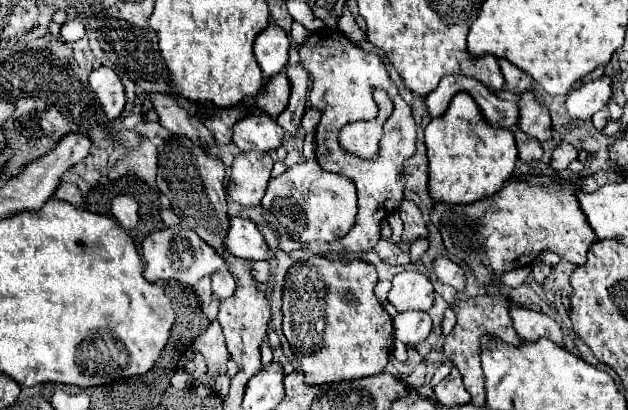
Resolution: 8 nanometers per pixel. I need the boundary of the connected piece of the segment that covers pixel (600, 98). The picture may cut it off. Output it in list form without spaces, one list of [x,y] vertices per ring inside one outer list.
[[[602,76],[572,90],[566,98],[566,110],[572,118],[588,120],[592,118],[592,114],[596,114],[608,104],[610,94],[612,94],[612,78]]]

